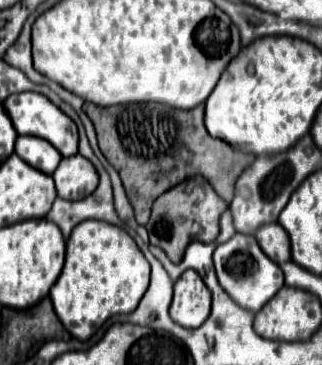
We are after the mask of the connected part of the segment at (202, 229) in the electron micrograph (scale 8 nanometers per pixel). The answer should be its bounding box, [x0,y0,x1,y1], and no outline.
[146,177,228,263]

